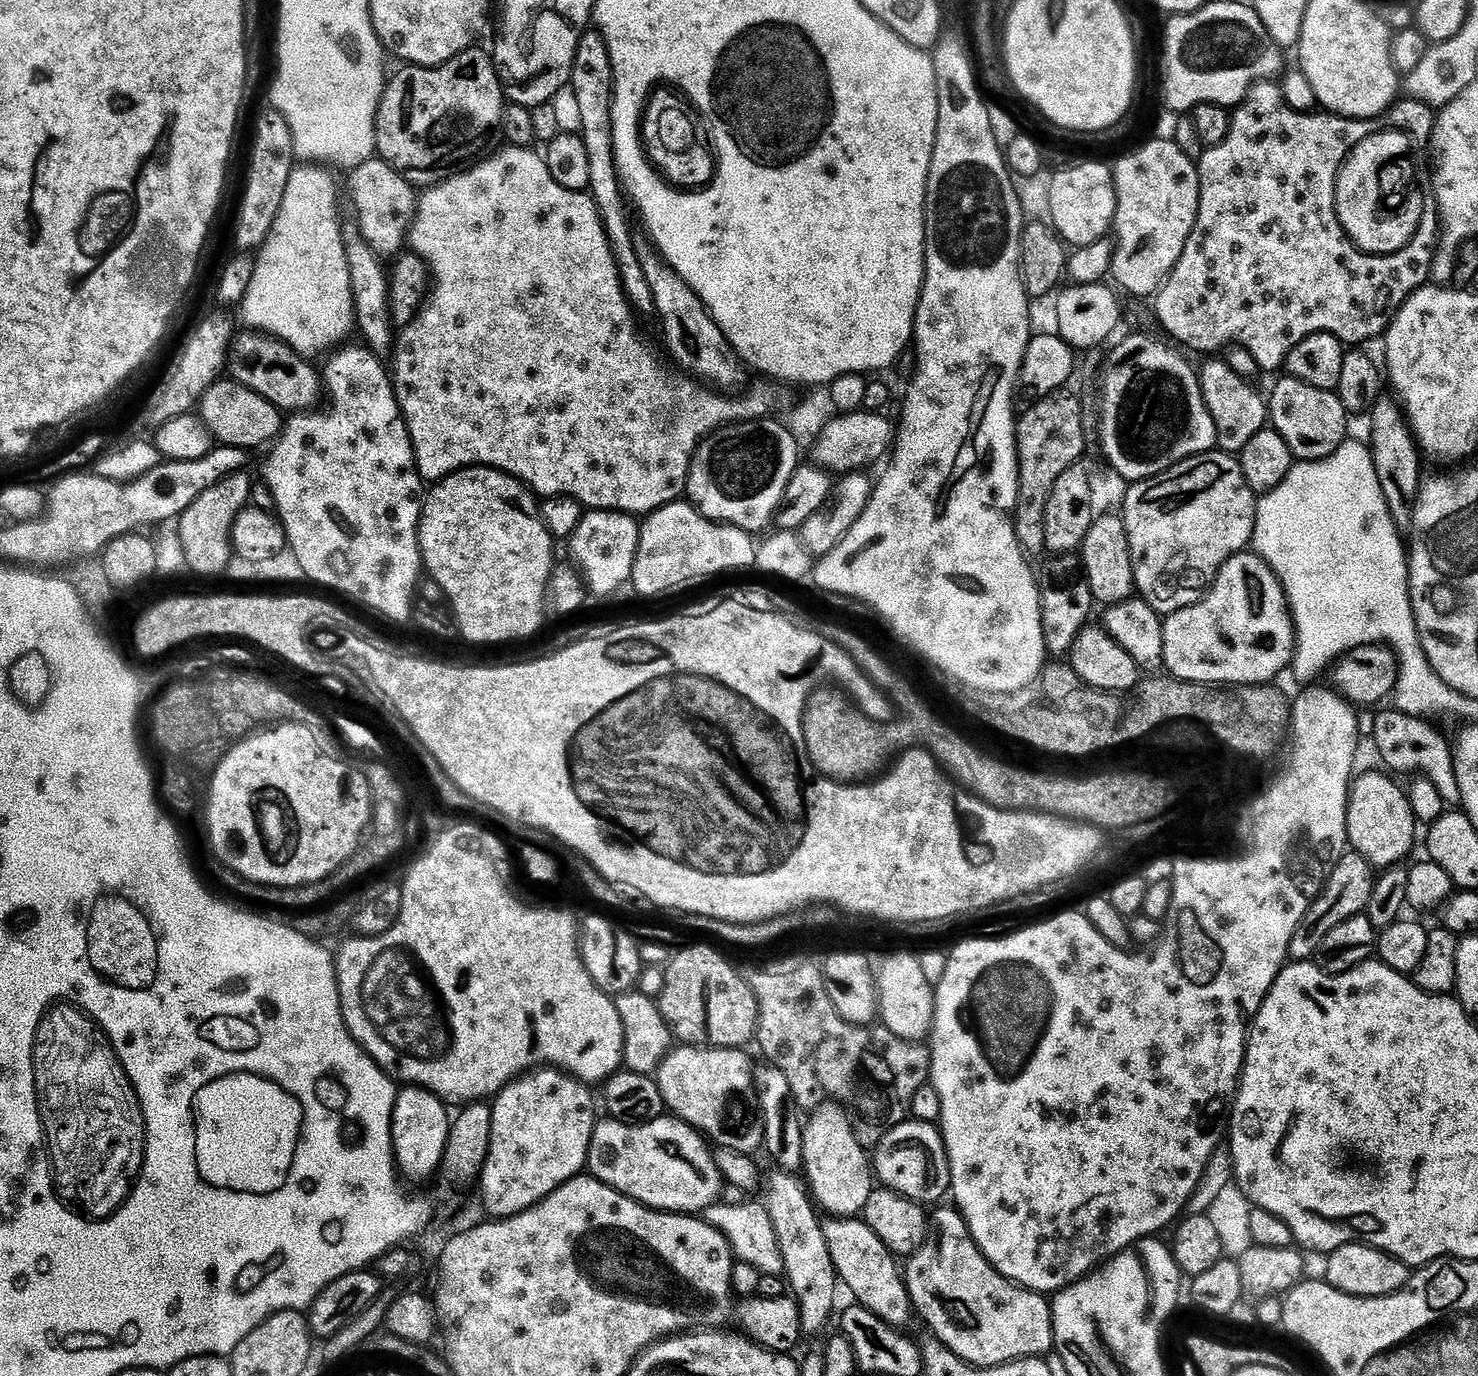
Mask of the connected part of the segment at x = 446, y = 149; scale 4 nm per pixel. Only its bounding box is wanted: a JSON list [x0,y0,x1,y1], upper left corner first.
[375,48,506,186]

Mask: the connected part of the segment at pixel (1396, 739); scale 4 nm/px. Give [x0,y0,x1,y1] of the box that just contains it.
[1372,708,1456,786]

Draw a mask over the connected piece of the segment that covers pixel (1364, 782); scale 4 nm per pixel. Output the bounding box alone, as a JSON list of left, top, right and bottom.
[1348,770,1418,870]

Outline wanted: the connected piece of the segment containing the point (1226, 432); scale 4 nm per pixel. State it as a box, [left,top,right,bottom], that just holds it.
[1198,358,1270,454]

